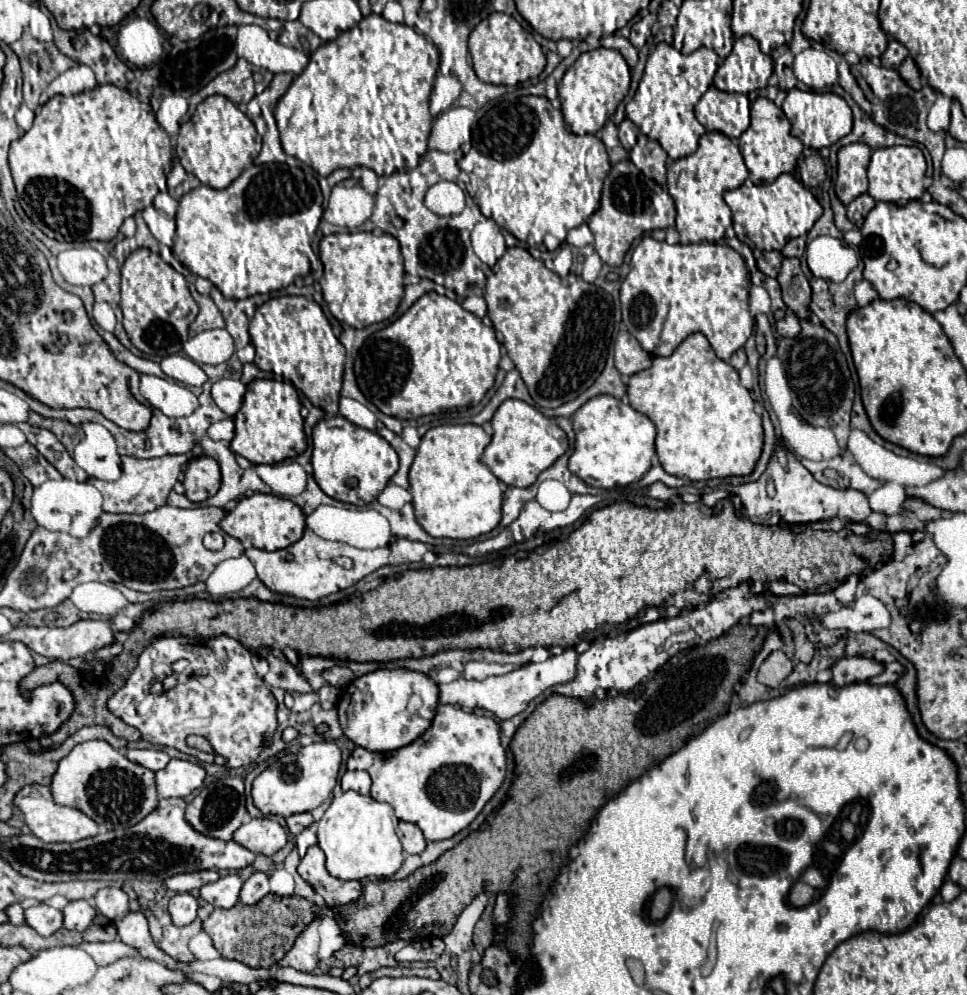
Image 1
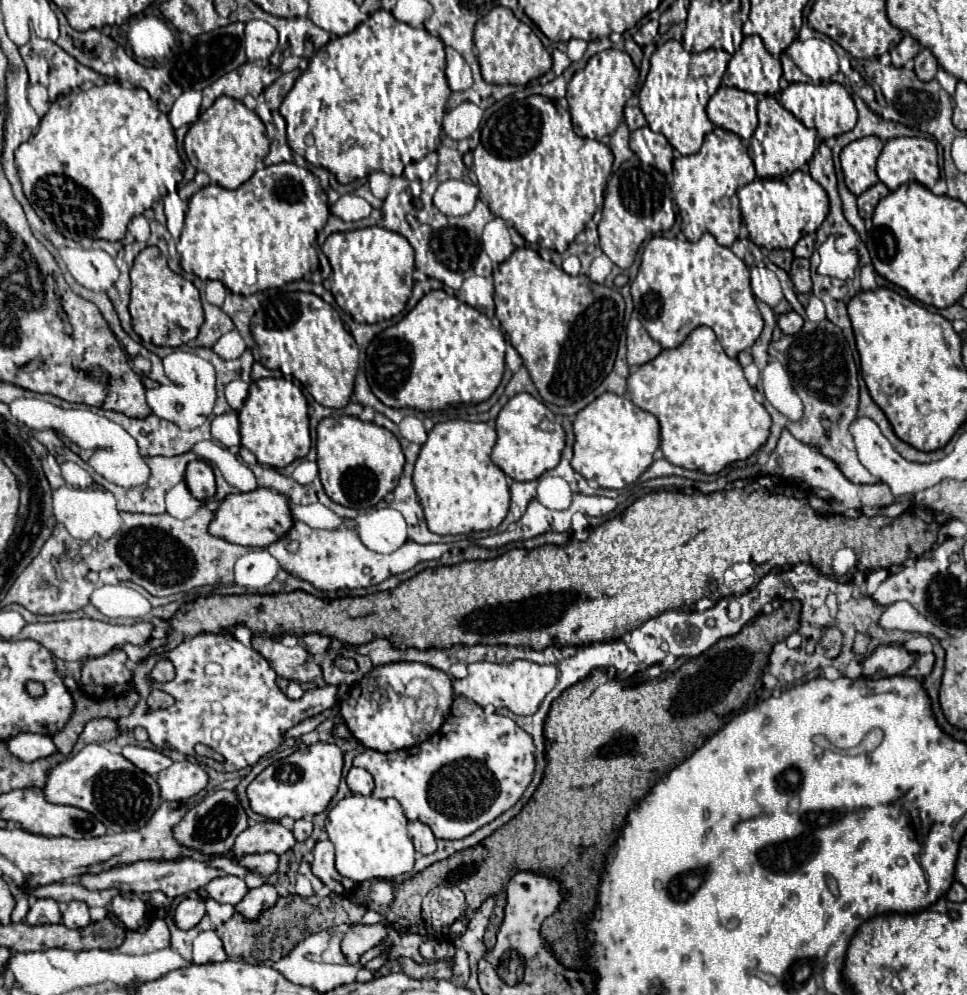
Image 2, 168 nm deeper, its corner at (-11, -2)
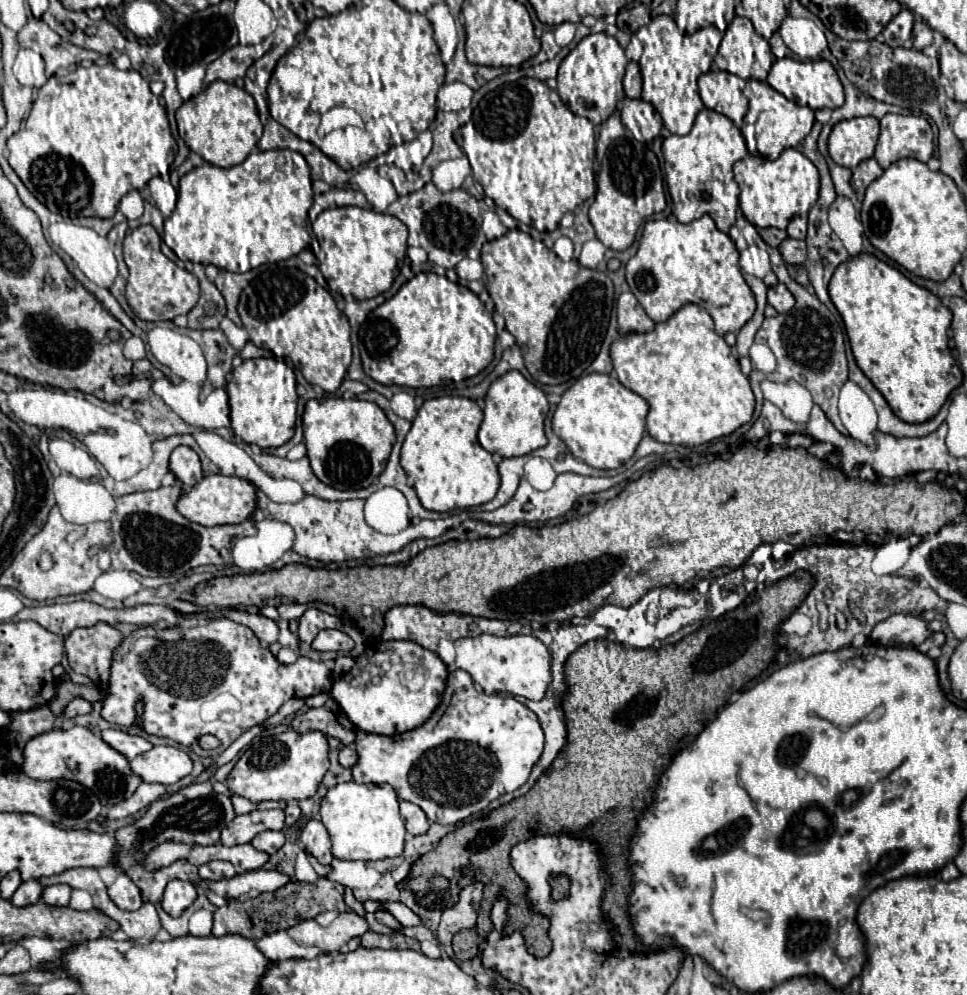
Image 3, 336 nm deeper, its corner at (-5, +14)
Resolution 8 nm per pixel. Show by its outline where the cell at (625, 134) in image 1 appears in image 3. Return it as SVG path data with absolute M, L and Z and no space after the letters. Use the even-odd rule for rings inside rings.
M637 62L627 64L627 74L625 74L625 80L623 80L623 88L625 88L627 98L639 98L641 96L641 72L639 72Z

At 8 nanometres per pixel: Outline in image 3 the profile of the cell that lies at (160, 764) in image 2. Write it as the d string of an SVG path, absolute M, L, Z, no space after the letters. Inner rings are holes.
M107 728L101 732L101 738L117 752L121 752L125 758L133 758L139 756L141 752L147 752L149 748L153 748L151 742L147 742L143 736L137 734L129 734L117 728Z

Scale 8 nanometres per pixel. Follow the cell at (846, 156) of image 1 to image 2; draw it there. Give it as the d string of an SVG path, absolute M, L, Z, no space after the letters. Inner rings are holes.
M867 136L851 142L841 152L841 168L845 174L847 188L859 196L867 188L879 182L875 172L875 162L883 150L883 142L875 136Z

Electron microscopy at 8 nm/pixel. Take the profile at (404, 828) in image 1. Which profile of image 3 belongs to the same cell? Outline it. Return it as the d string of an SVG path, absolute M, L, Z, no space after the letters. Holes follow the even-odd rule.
M401 802L401 816L405 820L405 828L409 834L425 834L429 830L429 820L425 816L425 812L411 802Z

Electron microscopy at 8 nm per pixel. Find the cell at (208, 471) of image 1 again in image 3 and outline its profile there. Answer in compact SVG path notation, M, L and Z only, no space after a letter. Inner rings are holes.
M177 446L171 452L169 458L169 472L173 476L177 476L177 480L185 486L191 488L193 484L197 484L203 478L203 470L201 470L201 462L195 450L191 450L189 446Z

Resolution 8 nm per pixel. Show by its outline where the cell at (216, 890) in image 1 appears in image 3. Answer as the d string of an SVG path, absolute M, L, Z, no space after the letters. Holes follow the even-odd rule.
M211 860L199 866L199 876L203 880L225 880L225 878L233 878L235 874L237 870L233 868L233 864L221 862L221 860Z

